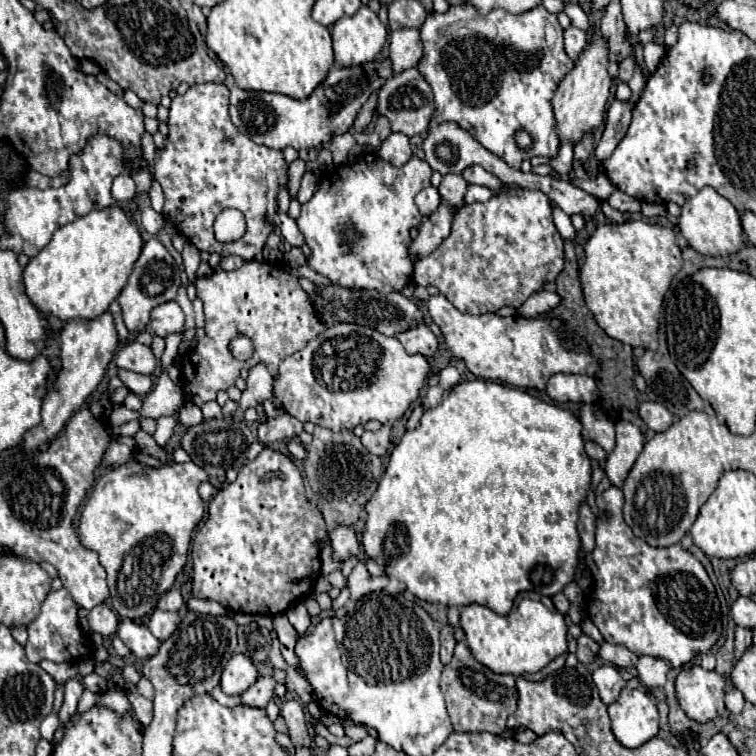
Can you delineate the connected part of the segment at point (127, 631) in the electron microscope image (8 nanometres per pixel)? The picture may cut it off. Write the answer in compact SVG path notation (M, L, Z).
M122 620L116 632L122 642L130 648L136 658L150 658L158 652L160 640L144 624L134 624L132 620Z

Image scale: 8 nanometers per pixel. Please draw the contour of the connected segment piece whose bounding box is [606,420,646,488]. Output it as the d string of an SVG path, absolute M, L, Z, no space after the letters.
M626 420L617 421L615 430L616 448L612 454L608 454L606 474L612 482L612 486L622 488L624 478L628 476L630 468L634 466L638 454L642 452L644 444L646 444L646 436L640 426Z

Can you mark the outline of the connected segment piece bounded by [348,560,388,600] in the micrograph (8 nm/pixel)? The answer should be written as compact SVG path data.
M362 560L356 564L356 568L348 576L348 588L350 588L352 600L360 600L362 596L366 596L374 590L382 590L382 588L386 588L386 584L388 584L388 578L370 576L370 572L366 570L366 564Z

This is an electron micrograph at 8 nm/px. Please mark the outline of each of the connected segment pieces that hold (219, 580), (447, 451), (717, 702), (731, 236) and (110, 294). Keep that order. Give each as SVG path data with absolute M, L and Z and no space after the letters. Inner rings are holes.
M264 448L254 460L246 462L236 482L220 490L208 504L208 520L196 532L192 544L192 596L200 600L214 600L228 610L244 614L276 616L286 612L300 600L306 600L320 576L320 542L328 540L328 528L322 512L306 498L304 480L290 456ZM266 472L284 472L282 480L264 480Z
M492 380L460 382L444 396L440 406L424 412L420 426L416 430L408 430L402 436L400 444L390 454L384 478L380 480L372 500L366 504L368 518L362 534L362 544L366 554L378 564L382 564L390 578L398 578L400 582L404 582L408 592L412 592L420 600L442 602L444 606L466 606L476 602L488 606L496 614L508 614L518 592L532 590L544 596L554 596L574 580L578 568L578 552L582 548L580 534L576 528L578 508L586 500L586 494L590 490L590 480L592 480L592 464L584 450L582 422L578 416L556 404L542 402L540 398L514 386L506 386Z
M688 666L676 678L676 698L688 718L710 722L724 714L726 680L702 666Z
M710 186L702 188L696 196L686 200L686 204L682 206L682 214L678 218L678 228L680 228L682 236L690 242L690 246L704 256L724 258L724 256L736 254L740 248L746 246L744 230L740 224L740 212L730 204L730 200L720 196Z
M108 206L102 210L94 210L86 216L58 228L54 238L50 240L50 244L36 258L32 258L28 262L28 266L24 268L26 296L42 312L52 314L64 322L68 322L72 318L94 320L94 318L102 316L108 310L108 306L120 296L138 256L142 252L142 246L144 246L144 238L128 212L124 212L120 206Z

